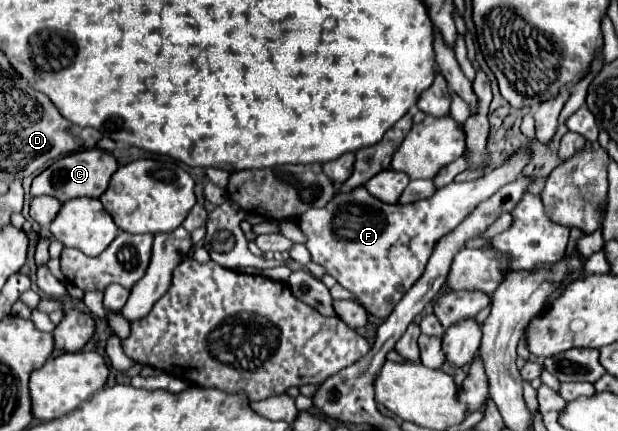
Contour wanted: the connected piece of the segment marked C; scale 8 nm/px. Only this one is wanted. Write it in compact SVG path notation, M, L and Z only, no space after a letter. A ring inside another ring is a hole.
M92 148L92 150L82 150L82 152L74 152L68 154L60 160L56 160L52 166L48 166L42 174L38 174L32 182L32 196L54 196L60 202L72 200L72 198L80 198L80 196L88 196L88 198L98 198L104 188L108 188L110 176L116 172L118 162L114 160L114 156L110 152L104 152L100 148Z

